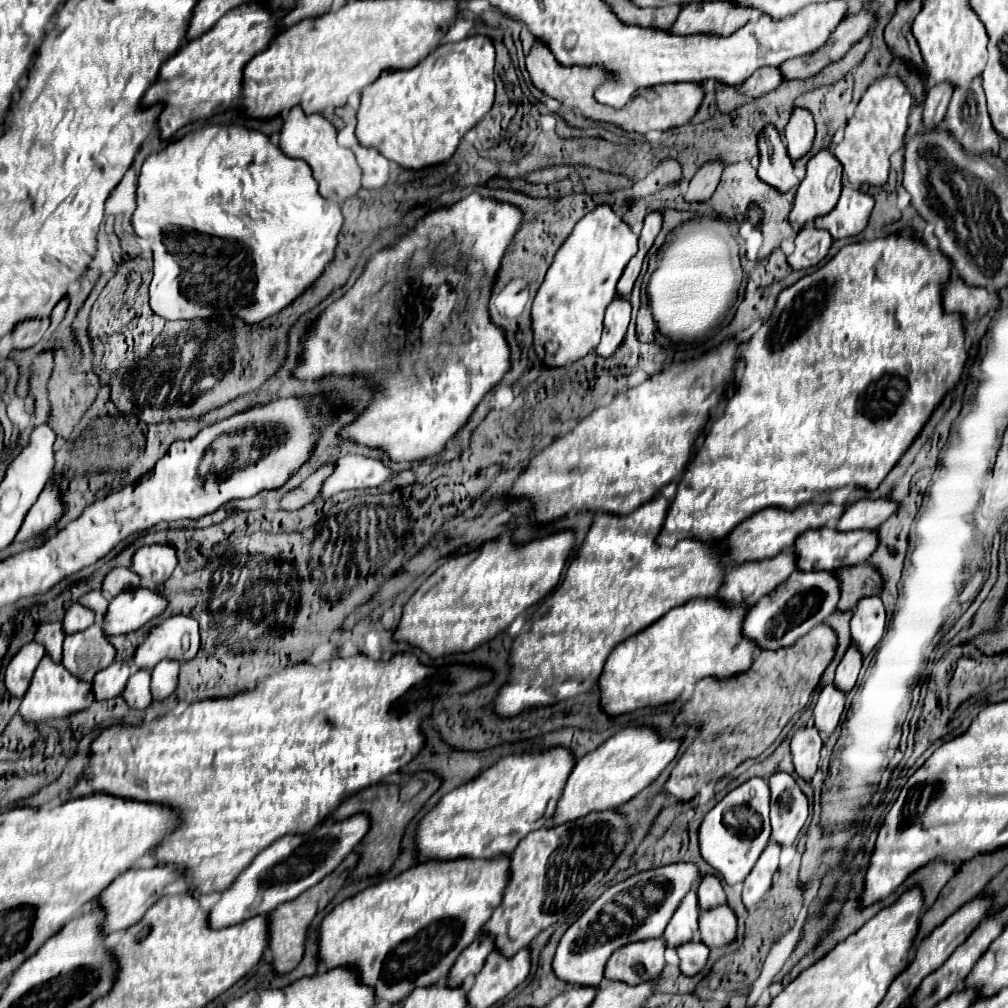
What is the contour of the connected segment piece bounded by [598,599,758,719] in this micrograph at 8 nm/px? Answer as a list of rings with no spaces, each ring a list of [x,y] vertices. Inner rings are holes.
[[[694,599],[694,603],[686,603],[682,607],[672,609],[670,615],[664,615],[662,619],[658,619],[658,623],[650,625],[646,631],[640,631],[638,635],[626,639],[626,643],[620,643],[610,653],[610,659],[606,659],[606,667],[598,677],[600,707],[604,709],[604,713],[614,719],[642,707],[668,705],[674,703],[684,693],[686,687],[694,685],[704,677],[730,679],[734,675],[744,673],[752,665],[754,655],[758,651],[752,641],[746,641],[740,635],[746,611],[748,611],[746,605],[736,607],[736,605],[722,605],[718,599]]]

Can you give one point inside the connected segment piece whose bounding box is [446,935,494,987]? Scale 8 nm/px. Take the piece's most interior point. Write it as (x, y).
(470, 962)

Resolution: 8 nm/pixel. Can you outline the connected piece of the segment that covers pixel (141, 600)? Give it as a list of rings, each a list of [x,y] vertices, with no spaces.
[[[132,589],[124,591],[122,595],[116,595],[108,609],[106,609],[106,627],[104,635],[126,635],[140,627],[144,627],[148,621],[158,617],[166,609],[166,599],[148,589]]]

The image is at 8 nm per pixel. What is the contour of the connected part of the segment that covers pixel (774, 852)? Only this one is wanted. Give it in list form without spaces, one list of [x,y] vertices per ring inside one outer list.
[[[770,841],[766,845],[766,851],[762,851],[758,863],[746,877],[744,889],[742,889],[742,901],[748,909],[754,907],[764,897],[764,893],[770,889],[772,875],[778,869],[778,855],[780,855],[780,845]]]

